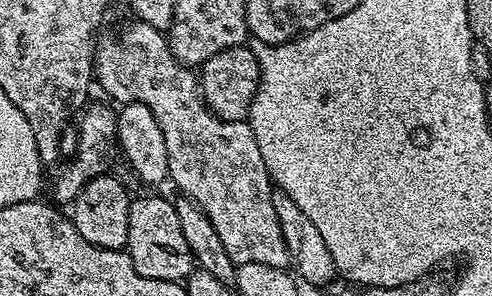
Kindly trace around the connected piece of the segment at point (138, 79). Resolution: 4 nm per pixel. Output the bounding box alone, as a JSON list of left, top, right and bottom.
[93,21,290,268]

